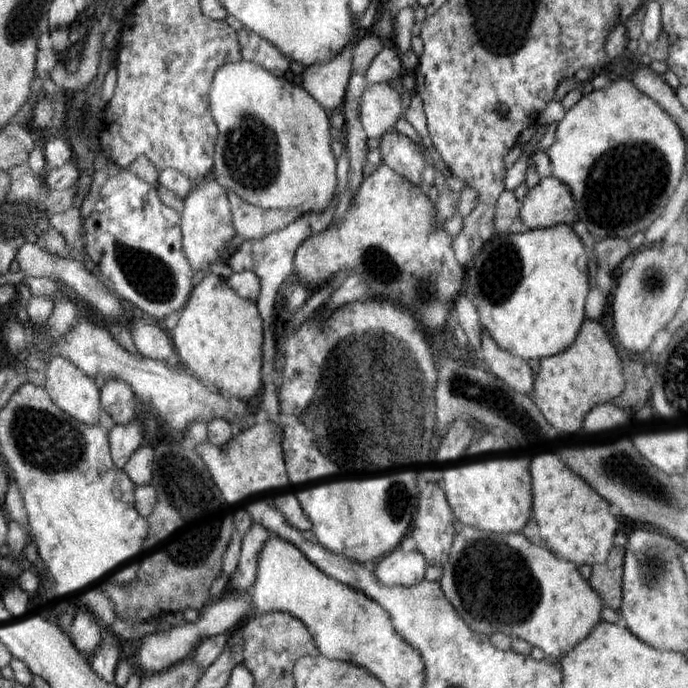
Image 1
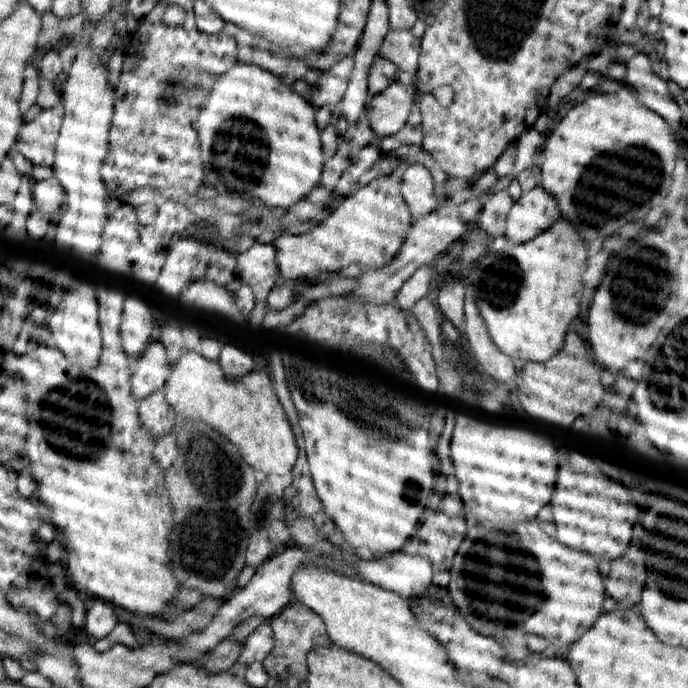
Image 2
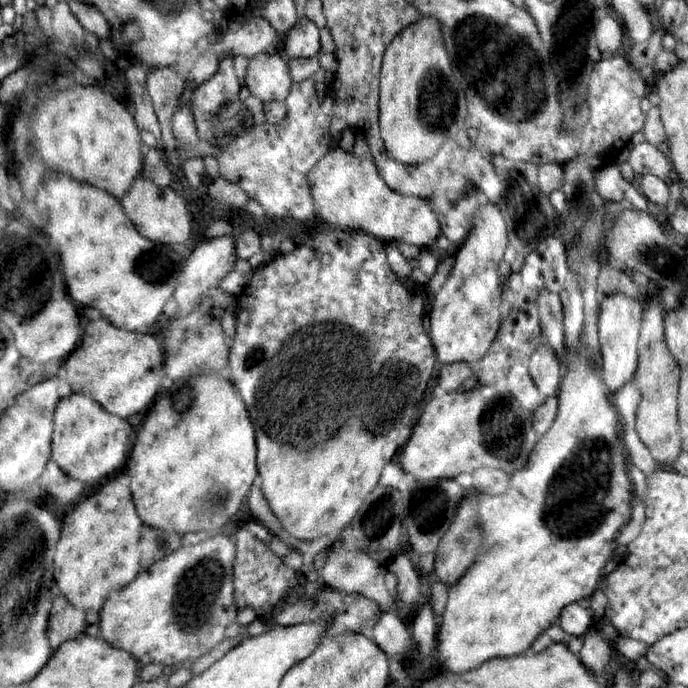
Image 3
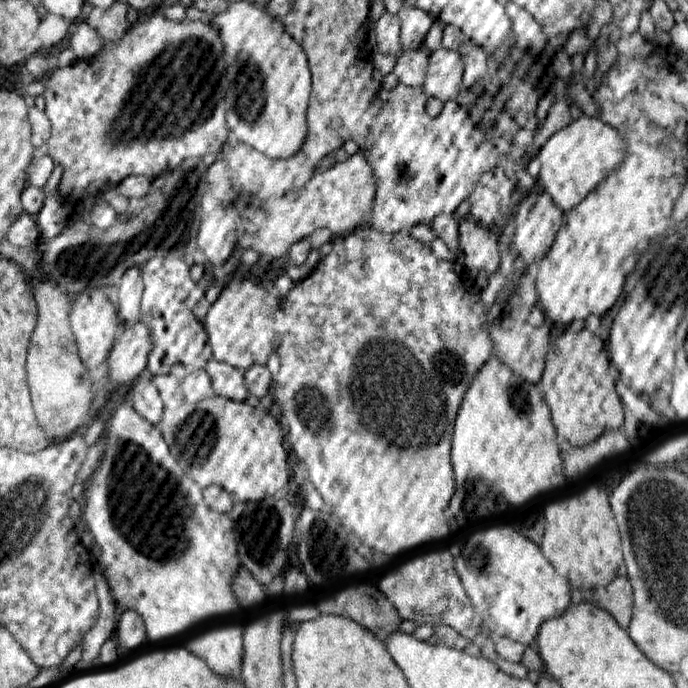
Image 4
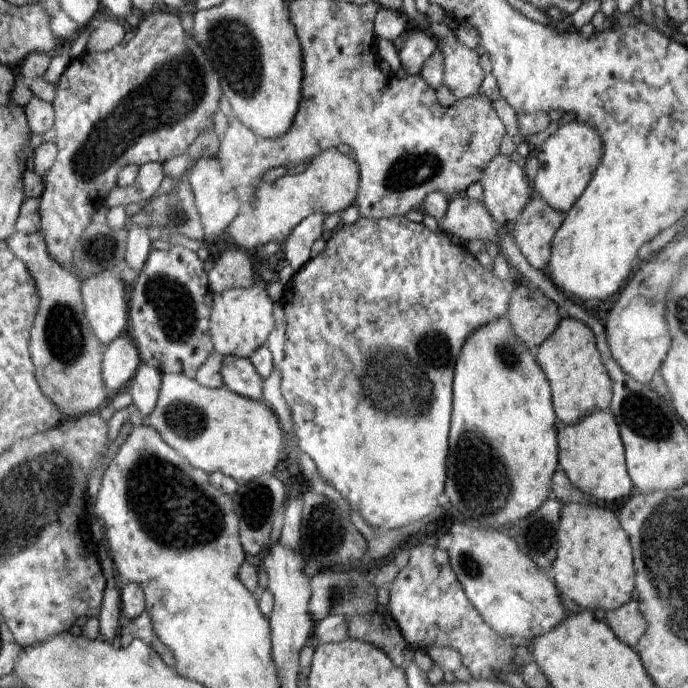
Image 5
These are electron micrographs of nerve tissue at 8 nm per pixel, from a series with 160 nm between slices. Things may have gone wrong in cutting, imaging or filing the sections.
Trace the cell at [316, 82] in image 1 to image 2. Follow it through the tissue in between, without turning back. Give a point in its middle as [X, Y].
[333, 83]

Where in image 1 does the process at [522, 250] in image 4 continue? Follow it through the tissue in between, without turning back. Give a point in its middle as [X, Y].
[551, 203]

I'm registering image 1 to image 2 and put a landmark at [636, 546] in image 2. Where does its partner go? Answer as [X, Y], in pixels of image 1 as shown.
[619, 556]

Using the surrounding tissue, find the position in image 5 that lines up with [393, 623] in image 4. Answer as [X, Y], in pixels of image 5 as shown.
[401, 641]

